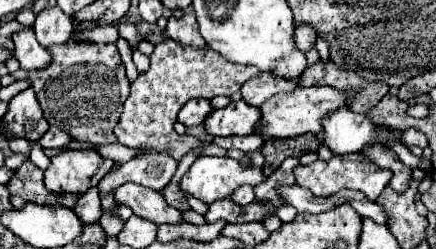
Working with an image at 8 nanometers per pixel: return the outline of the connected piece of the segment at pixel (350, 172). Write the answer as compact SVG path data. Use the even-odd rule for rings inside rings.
M348 154L348 156L334 156L328 162L316 160L308 166L296 166L294 176L296 176L298 186L308 188L314 196L332 196L342 188L352 188L352 190L364 192L368 196L368 200L376 200L382 194L382 190L388 186L390 178L392 178L392 172L378 168L364 154Z

